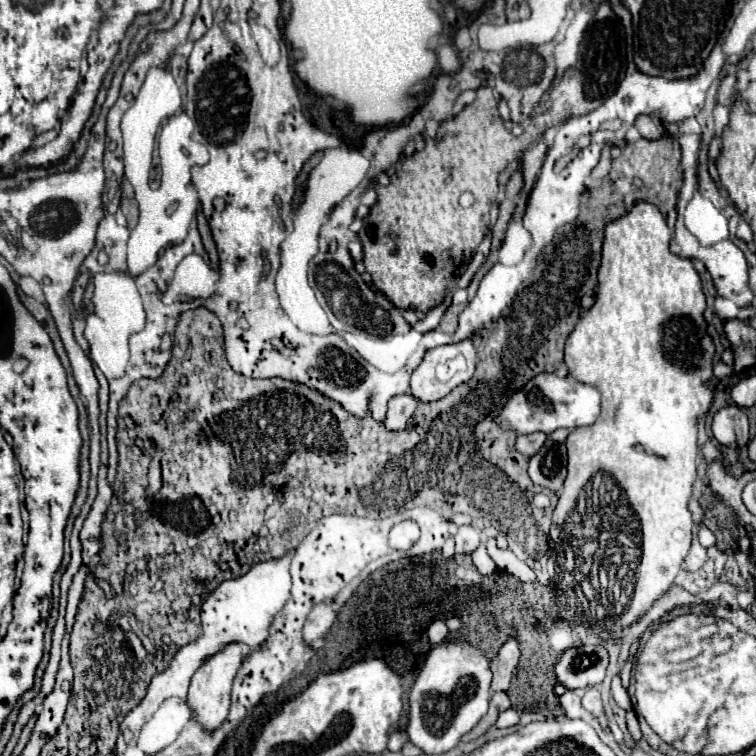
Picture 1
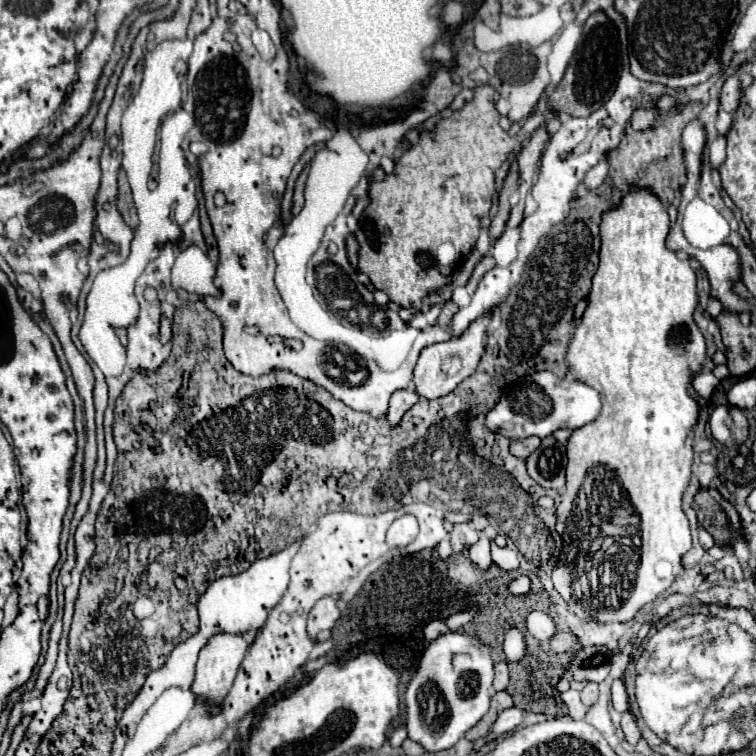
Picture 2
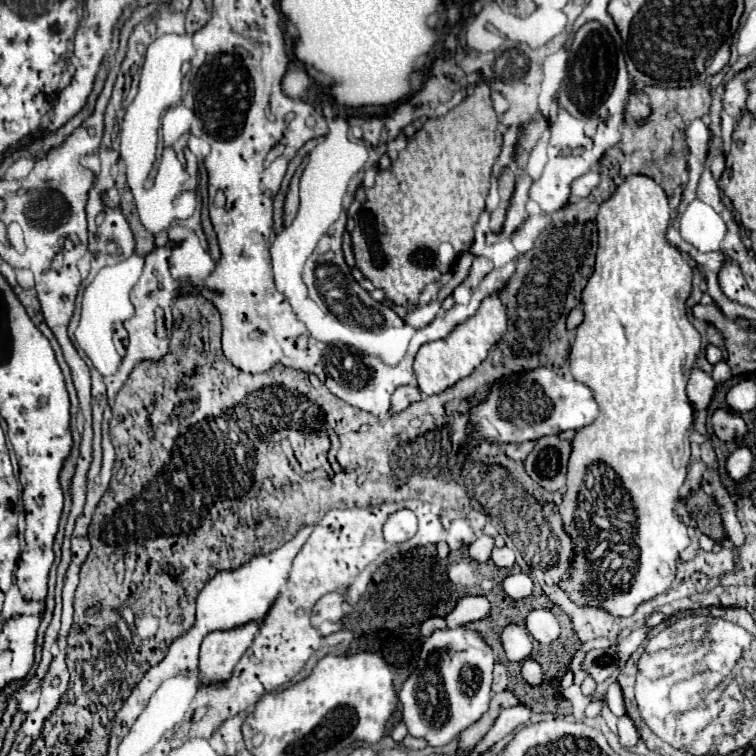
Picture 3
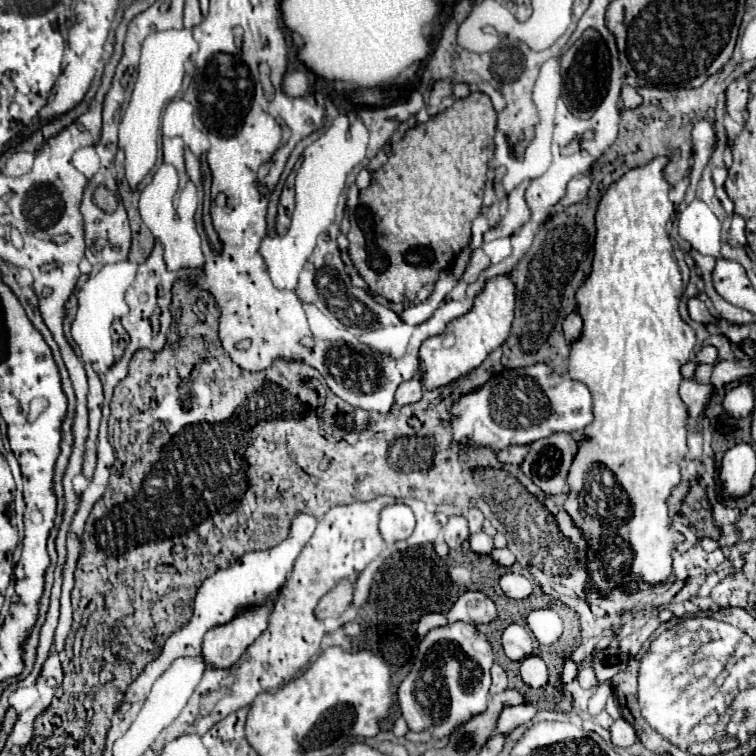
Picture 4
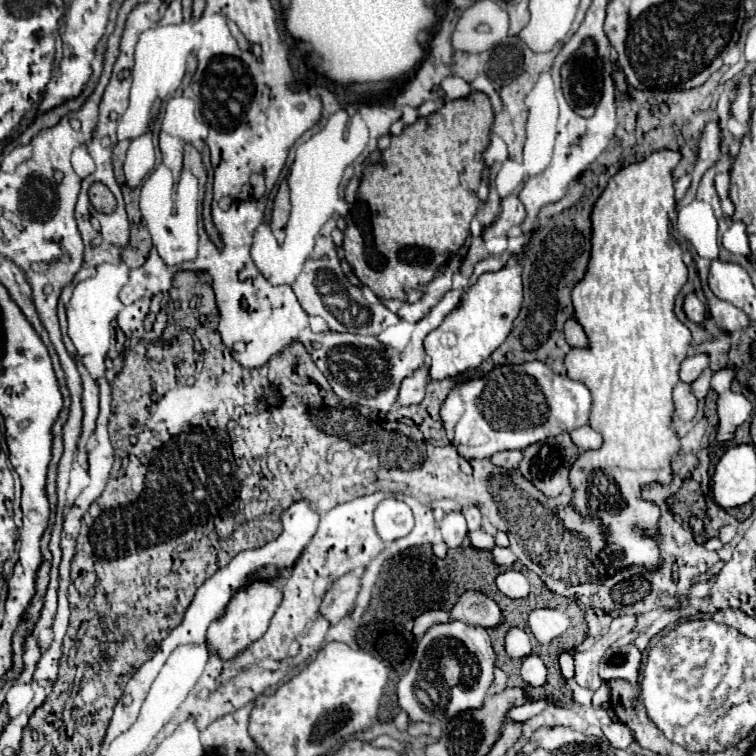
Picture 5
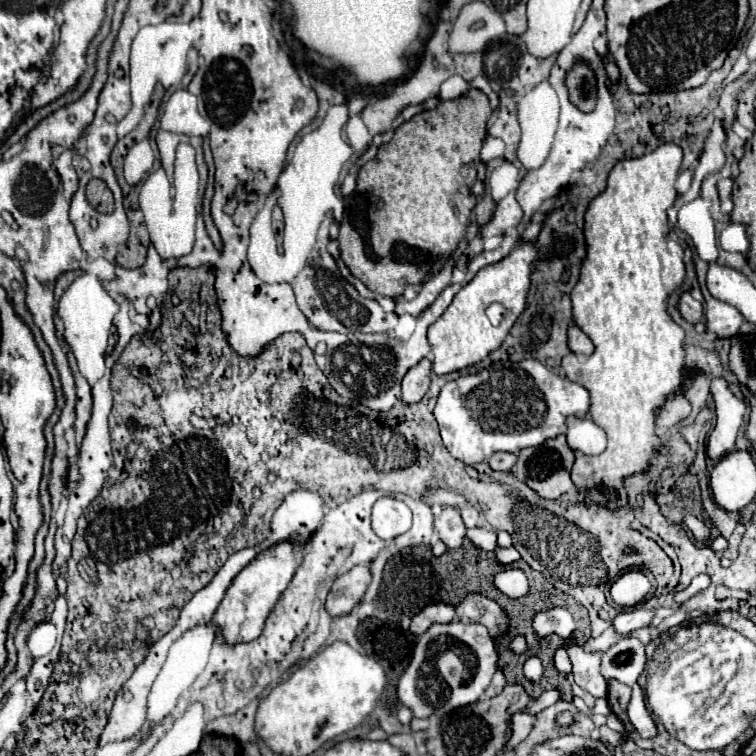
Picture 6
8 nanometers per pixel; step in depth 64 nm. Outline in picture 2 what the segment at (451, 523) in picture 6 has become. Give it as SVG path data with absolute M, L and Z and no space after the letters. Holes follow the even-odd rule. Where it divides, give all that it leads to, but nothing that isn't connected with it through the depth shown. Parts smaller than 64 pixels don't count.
M456 524L452 530L452 548L454 552L462 552L464 548L478 542L478 532L470 524Z

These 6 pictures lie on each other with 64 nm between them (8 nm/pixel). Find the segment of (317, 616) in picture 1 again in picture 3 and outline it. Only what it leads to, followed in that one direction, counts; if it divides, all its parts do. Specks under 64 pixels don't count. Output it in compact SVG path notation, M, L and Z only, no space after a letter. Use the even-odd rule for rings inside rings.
M330 592L326 596L322 596L316 606L312 608L312 616L310 616L310 622L314 628L318 628L322 622L330 620L330 622L336 622L344 616L344 594L336 594L336 592Z

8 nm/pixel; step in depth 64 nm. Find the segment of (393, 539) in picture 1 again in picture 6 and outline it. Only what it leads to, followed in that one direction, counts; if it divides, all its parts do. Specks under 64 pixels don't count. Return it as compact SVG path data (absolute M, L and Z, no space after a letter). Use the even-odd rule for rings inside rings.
M392 496L380 498L372 508L372 528L382 540L392 540L412 526L410 508Z

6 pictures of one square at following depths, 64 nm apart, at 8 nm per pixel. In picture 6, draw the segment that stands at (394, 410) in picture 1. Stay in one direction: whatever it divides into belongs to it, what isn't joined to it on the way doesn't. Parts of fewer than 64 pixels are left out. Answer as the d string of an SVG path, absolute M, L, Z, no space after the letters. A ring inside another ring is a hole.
M422 360L414 368L408 370L408 374L402 380L402 402L404 404L416 404L422 400L430 386L430 372L432 364L428 360Z

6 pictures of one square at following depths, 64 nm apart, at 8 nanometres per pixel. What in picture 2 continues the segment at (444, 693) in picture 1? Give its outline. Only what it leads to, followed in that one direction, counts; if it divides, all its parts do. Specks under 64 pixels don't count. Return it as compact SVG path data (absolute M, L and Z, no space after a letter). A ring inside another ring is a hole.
M448 632L430 642L404 694L408 738L418 742L426 752L452 748L488 712L492 676L490 650L474 636Z

